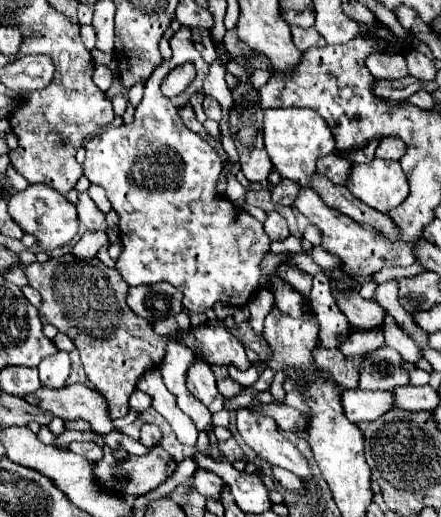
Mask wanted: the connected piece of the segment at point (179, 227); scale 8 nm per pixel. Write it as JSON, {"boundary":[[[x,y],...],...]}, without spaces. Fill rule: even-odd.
{"boundary":[[[182,27],[170,39],[170,47],[174,53],[172,59],[164,61],[152,73],[150,81],[146,81],[144,85],[144,99],[136,107],[134,123],[122,127],[108,127],[86,143],[84,175],[90,179],[90,183],[100,185],[106,191],[112,209],[120,215],[120,233],[124,239],[122,239],[122,255],[116,261],[116,267],[122,279],[130,287],[168,281],[184,295],[182,301],[186,311],[194,311],[194,313],[204,313],[214,303],[242,307],[258,289],[260,261],[270,251],[270,239],[264,233],[260,221],[256,221],[242,207],[232,205],[228,199],[224,199],[214,191],[216,179],[224,163],[216,153],[216,149],[212,149],[202,135],[190,131],[178,117],[178,105],[186,105],[190,95],[202,89],[202,83],[208,73],[208,65],[204,63],[202,55],[194,49],[194,43],[190,41],[190,29],[186,27]],[[184,63],[192,63],[196,67],[194,81],[178,97],[164,97],[160,91],[162,79],[172,69]]]}

